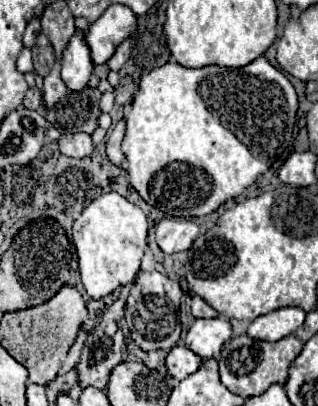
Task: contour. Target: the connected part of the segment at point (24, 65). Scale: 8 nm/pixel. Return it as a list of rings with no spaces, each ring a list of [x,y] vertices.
[[[24,48],[22,54],[18,56],[18,64],[16,64],[16,68],[18,68],[18,72],[22,72],[22,74],[32,72],[32,56],[30,56],[30,50],[28,50],[28,48]]]

